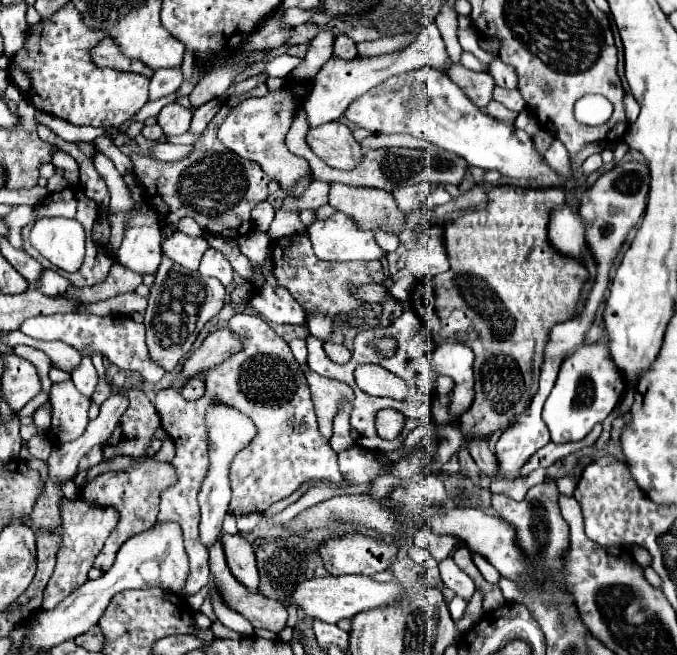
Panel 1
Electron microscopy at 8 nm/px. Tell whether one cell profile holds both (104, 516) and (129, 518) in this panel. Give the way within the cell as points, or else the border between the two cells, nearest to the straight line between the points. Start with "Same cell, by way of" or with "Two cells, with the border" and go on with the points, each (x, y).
Two cells, with the border (81, 496), (82, 499), (94, 505), (112, 506), (119, 511), (117, 527), (106, 539), (100, 554), (93, 562), (93, 566)

